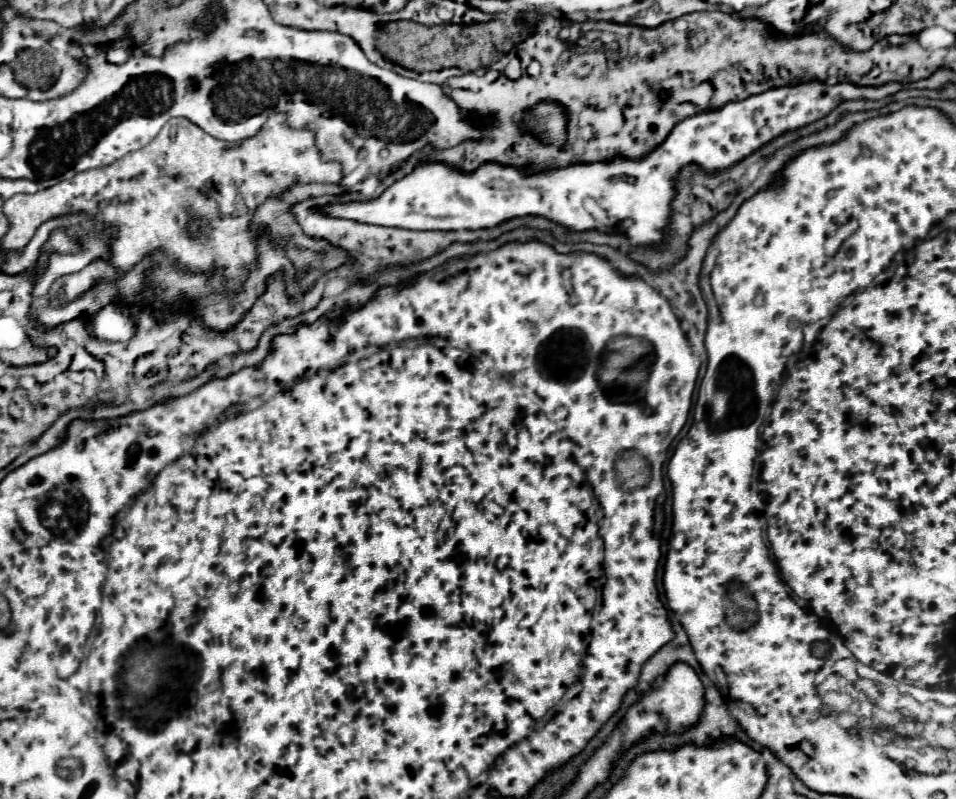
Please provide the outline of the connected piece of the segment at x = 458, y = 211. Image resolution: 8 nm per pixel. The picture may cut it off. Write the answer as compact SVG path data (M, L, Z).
M808 80L806 84L770 88L770 92L728 102L718 110L688 116L672 128L666 142L642 160L626 160L622 156L622 160L604 160L598 164L570 164L570 168L554 168L554 172L538 172L538 176L526 176L522 168L502 168L502 164L482 164L478 172L466 176L466 172L454 172L448 164L422 160L376 200L326 204L320 212L324 216L410 230L476 230L532 214L544 216L570 230L620 230L634 244L656 246L664 236L664 226L668 226L674 176L684 164L694 160L708 172L730 168L768 140L826 116L844 100L880 100L908 86L910 84L884 84L882 88L858 88L856 84L828 86L820 80Z

